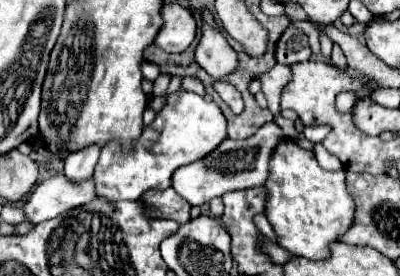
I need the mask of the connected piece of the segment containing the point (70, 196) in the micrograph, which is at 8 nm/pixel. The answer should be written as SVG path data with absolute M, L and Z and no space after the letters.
M59 175L59 177L51 177L51 179L45 179L43 183L35 185L23 211L27 213L29 221L41 223L41 221L53 219L73 207L87 205L93 199L99 199L93 179L73 183L67 177Z

